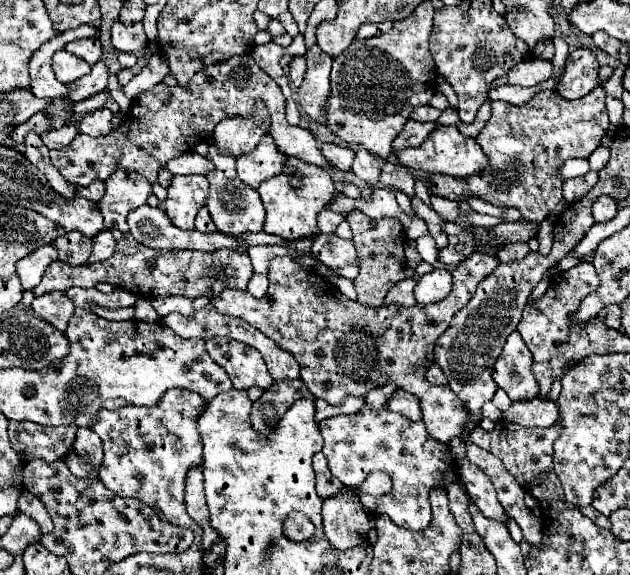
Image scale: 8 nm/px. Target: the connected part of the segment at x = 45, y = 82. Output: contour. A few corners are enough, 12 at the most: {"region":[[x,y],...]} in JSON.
{"region":[[89,25],[63,31],[29,61],[33,95],[67,99],[69,85],[55,79],[51,57],[67,41],[97,37]]}

